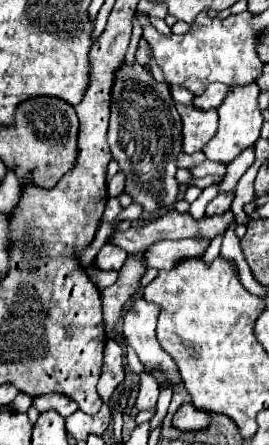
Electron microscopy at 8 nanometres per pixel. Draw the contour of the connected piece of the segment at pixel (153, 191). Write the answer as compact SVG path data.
M124 61L118 71L114 73L114 85L112 85L112 103L110 103L110 127L108 127L108 145L112 151L112 159L118 161L120 171L126 173L124 181L124 193L132 197L134 203L142 205L146 213L160 213L174 207L180 183L176 181L176 157L182 151L182 119L176 111L176 103L172 99L170 87L166 83L160 83L152 77L150 69L146 65L140 65L134 61L132 65Z

